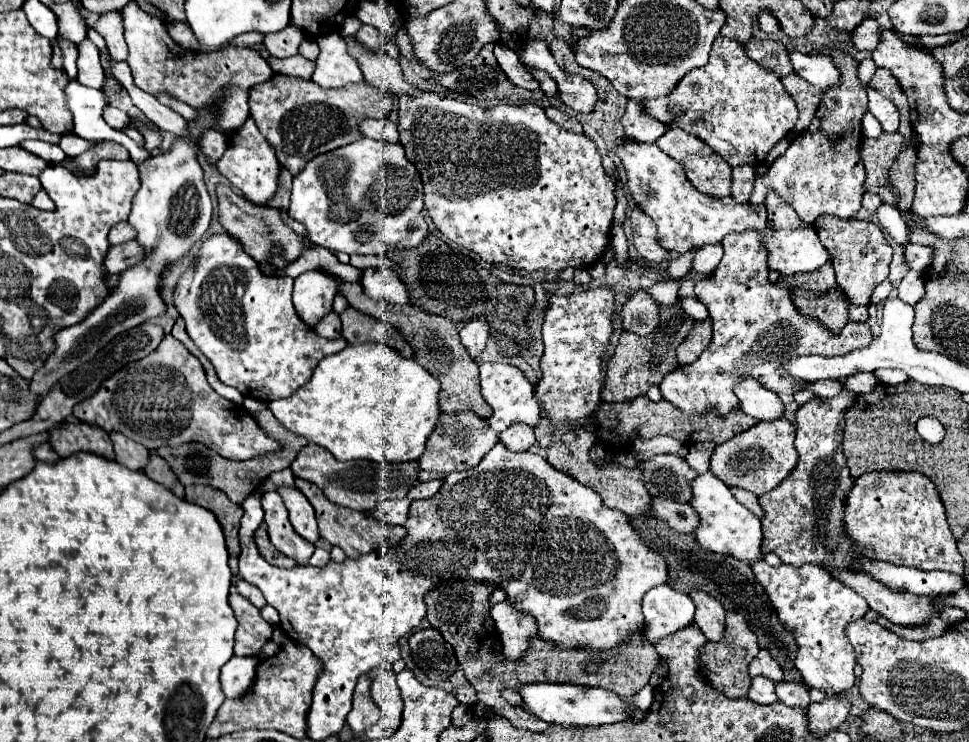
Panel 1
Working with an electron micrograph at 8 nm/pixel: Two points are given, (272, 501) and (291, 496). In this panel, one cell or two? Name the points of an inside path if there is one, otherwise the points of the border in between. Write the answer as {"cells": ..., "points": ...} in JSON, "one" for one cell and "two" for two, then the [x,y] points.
{"cells":"two","points":[[278,491],[284,499],[284,504],[286,505],[294,530],[304,540],[314,545]]}

